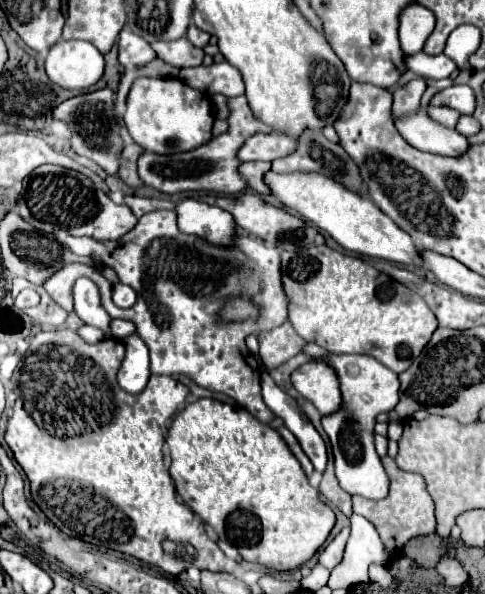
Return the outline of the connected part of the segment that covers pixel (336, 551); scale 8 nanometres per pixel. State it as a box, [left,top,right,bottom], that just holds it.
[319,530,349,570]

